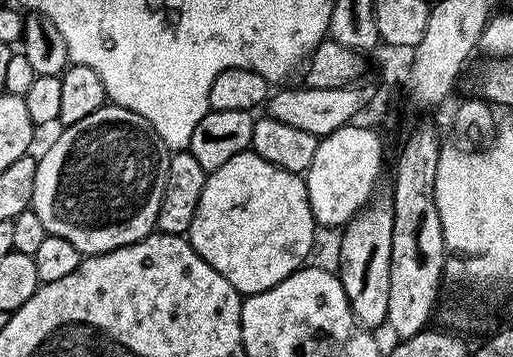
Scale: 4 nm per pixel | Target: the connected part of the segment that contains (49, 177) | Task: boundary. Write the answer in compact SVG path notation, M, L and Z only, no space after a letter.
M106 106L95 110L95 114L87 114L83 122L62 127L60 131L57 141L45 153L40 153L35 170L31 210L39 214L46 233L67 238L67 242L86 257L134 244L154 231L169 156L165 143L152 126L131 110Z

